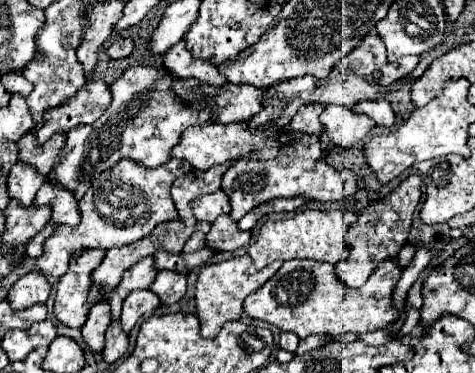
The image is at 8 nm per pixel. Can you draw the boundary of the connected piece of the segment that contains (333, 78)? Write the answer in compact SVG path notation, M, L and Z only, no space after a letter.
M333 69L325 79L317 79L313 75L305 75L305 77L295 77L295 79L287 79L279 85L269 87L269 91L265 93L265 105L263 111L259 115L253 115L249 119L249 123L255 123L255 127L259 125L267 125L267 123L279 123L279 125L287 125L293 115L297 113L297 109L303 103L335 103L335 105L343 105L343 107L353 107L355 103L363 101L363 99L377 99L379 97L379 87L375 83L367 83L363 77L355 75L353 71L337 71Z

